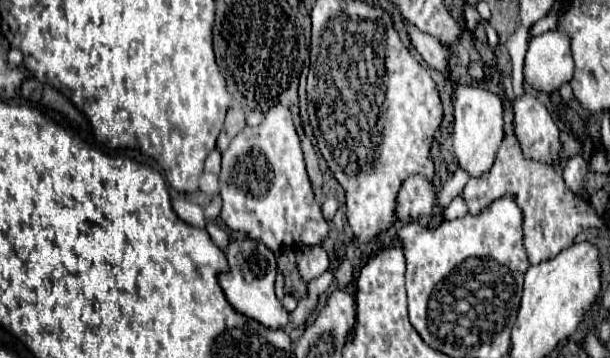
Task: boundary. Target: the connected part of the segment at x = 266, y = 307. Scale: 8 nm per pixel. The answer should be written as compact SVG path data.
M249 238L239 240L239 248L241 248L241 252L237 252L235 256L233 256L233 252L227 252L227 258L229 258L229 264L233 266L233 270L217 276L219 286L223 288L223 294L227 296L229 304L235 308L235 312L239 312L247 318L253 318L271 330L285 328L289 314L285 312L281 302L275 298L277 264L275 264L273 252L265 244L261 244L257 240L249 240Z

